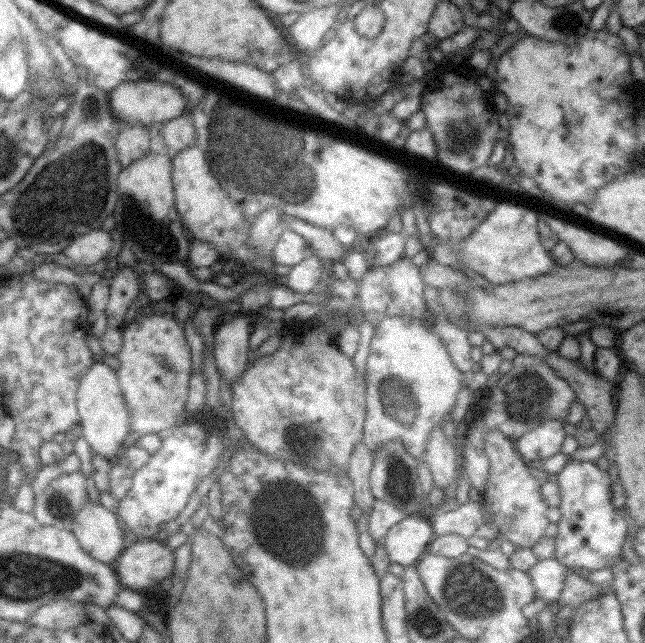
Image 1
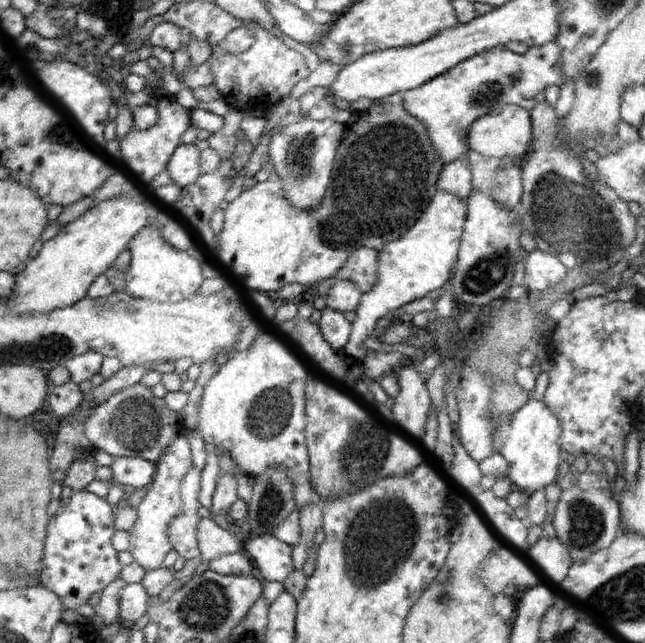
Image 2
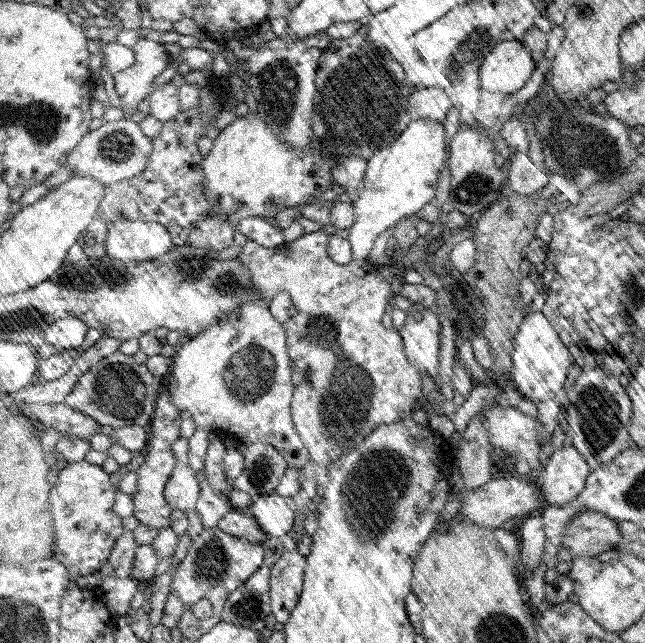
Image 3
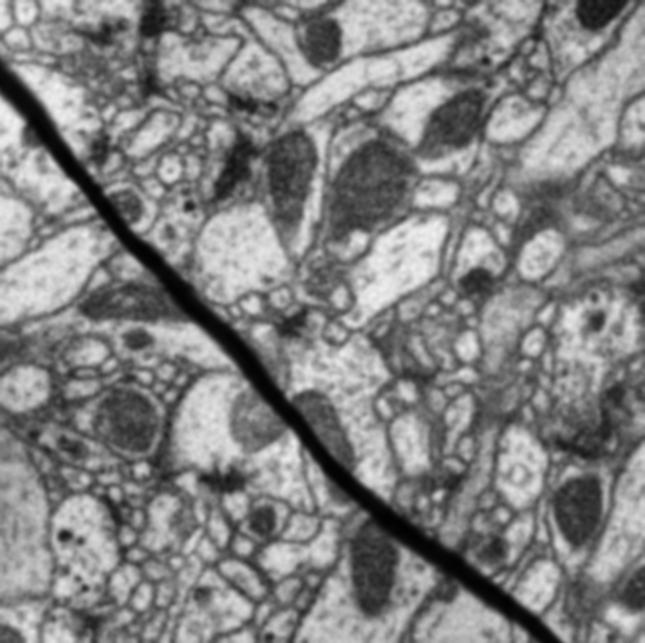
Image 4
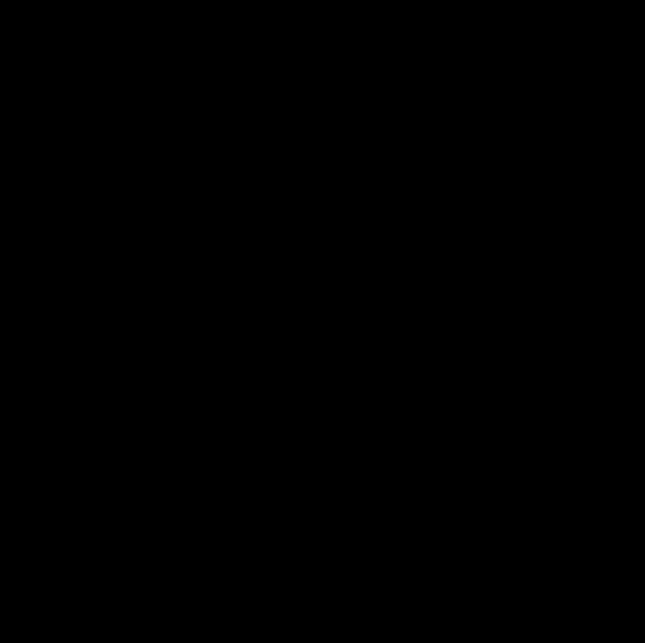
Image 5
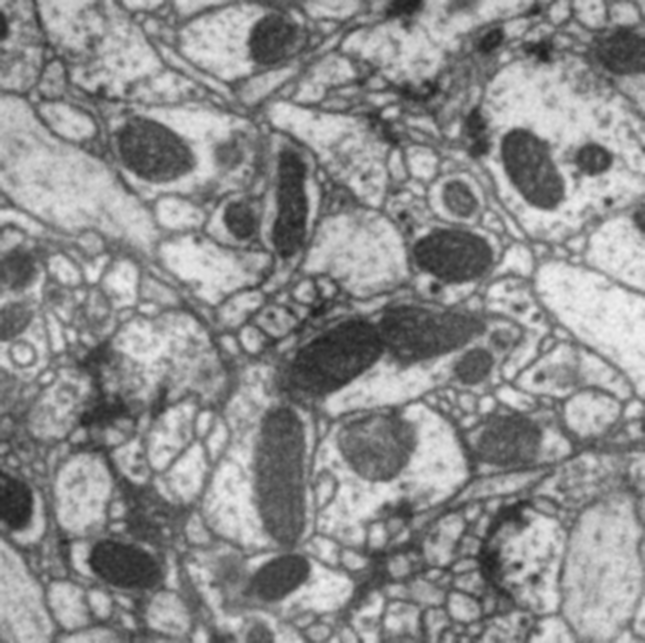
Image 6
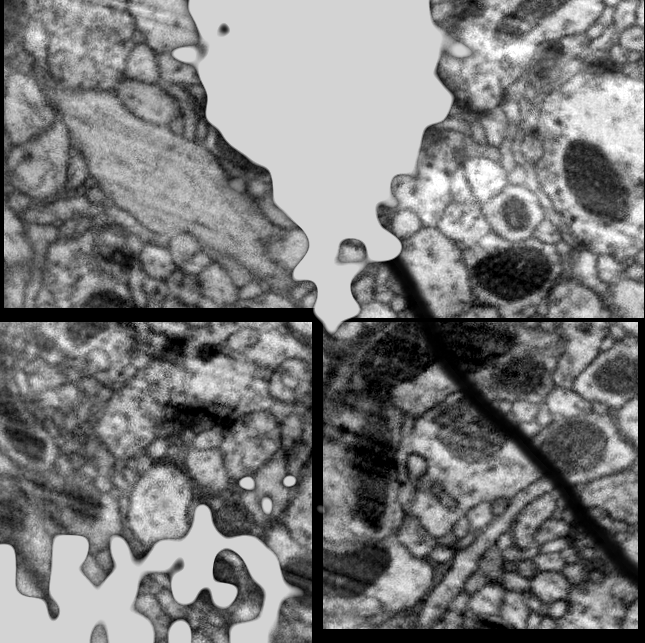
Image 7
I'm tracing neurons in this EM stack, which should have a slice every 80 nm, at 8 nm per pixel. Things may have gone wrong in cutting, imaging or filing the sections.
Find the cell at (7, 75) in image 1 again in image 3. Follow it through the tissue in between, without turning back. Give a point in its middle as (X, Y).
(632, 45)

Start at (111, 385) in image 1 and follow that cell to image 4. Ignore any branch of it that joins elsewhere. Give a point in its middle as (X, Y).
(521, 461)

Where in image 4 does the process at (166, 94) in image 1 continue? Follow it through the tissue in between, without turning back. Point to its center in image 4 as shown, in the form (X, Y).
(513, 118)

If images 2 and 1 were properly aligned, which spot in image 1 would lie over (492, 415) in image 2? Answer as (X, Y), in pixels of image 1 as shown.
(152, 383)

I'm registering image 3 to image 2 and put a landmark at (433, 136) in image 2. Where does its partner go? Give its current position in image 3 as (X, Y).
(409, 57)

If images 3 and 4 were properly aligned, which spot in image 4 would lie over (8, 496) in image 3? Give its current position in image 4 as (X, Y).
(8, 521)

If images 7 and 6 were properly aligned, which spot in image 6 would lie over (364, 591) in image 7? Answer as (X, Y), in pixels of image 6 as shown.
(281, 600)

